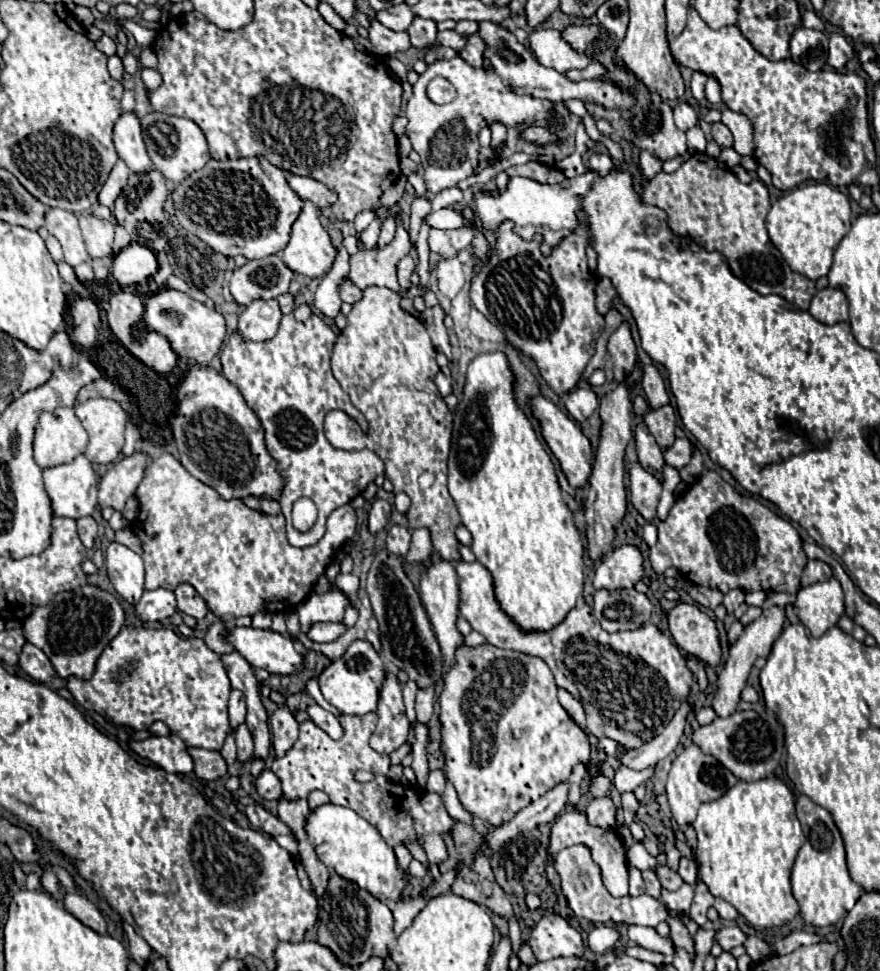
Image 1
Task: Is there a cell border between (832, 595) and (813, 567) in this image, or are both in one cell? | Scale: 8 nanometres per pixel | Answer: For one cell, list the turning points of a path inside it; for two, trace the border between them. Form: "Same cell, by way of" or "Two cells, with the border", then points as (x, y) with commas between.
Two cells, with the border (801, 587), (810, 586), (810, 584), (816, 584), (816, 582), (823, 582), (824, 580), (829, 580), (831, 579), (831, 577), (833, 577)

